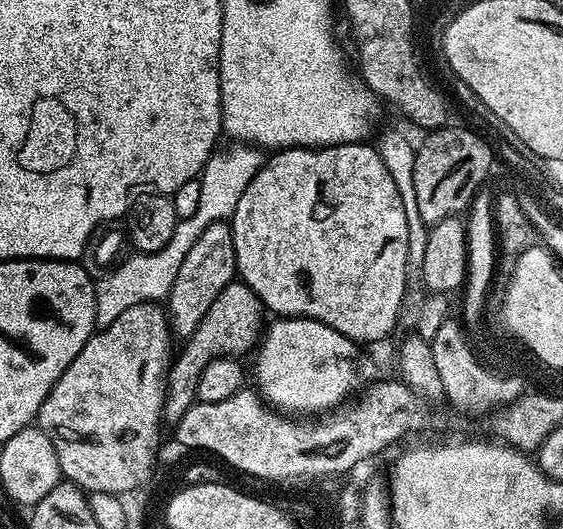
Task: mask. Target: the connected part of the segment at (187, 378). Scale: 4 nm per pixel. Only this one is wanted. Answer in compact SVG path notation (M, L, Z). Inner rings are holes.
M234 282L226 287L222 295L213 300L212 306L206 311L205 318L199 322L197 330L187 339L186 349L179 357L178 355L175 357L167 379L167 405L189 406L197 403L199 380L204 366L208 366L209 362L214 360L240 356L240 353L249 348L250 343L252 346L264 328L262 315L264 315L262 305L252 302L252 293L247 286Z

